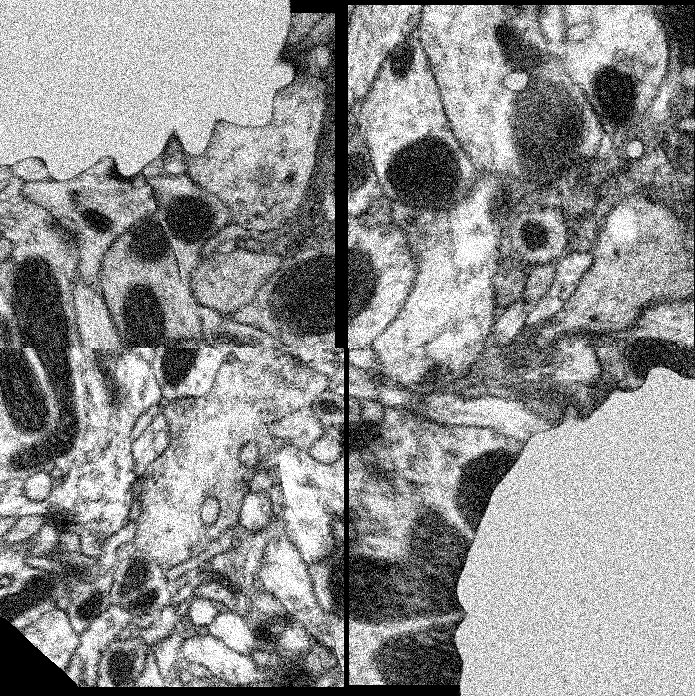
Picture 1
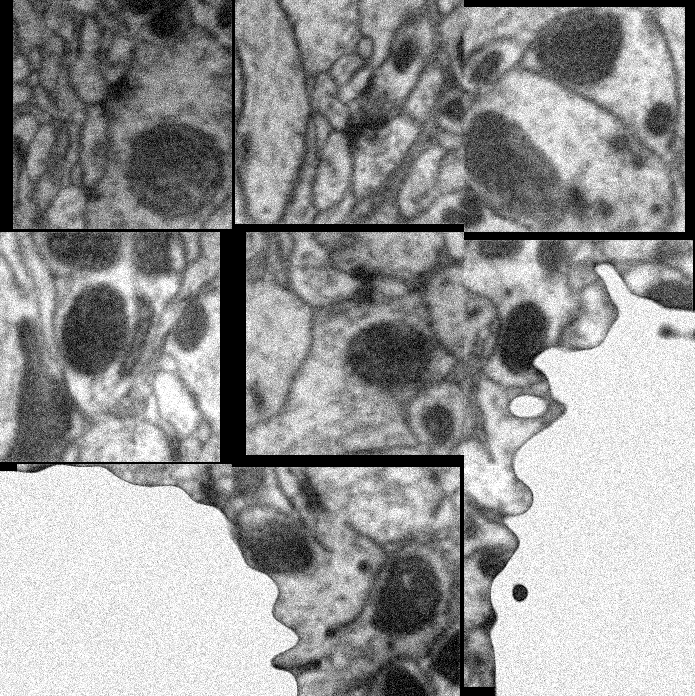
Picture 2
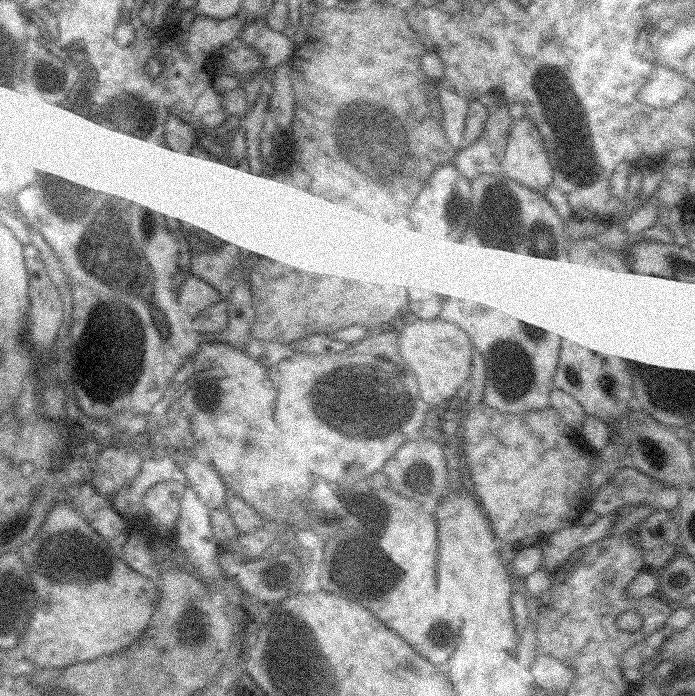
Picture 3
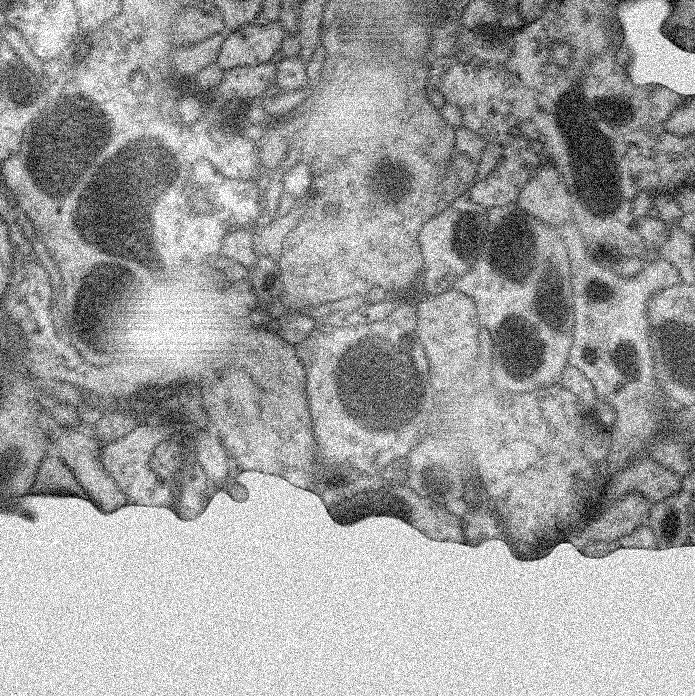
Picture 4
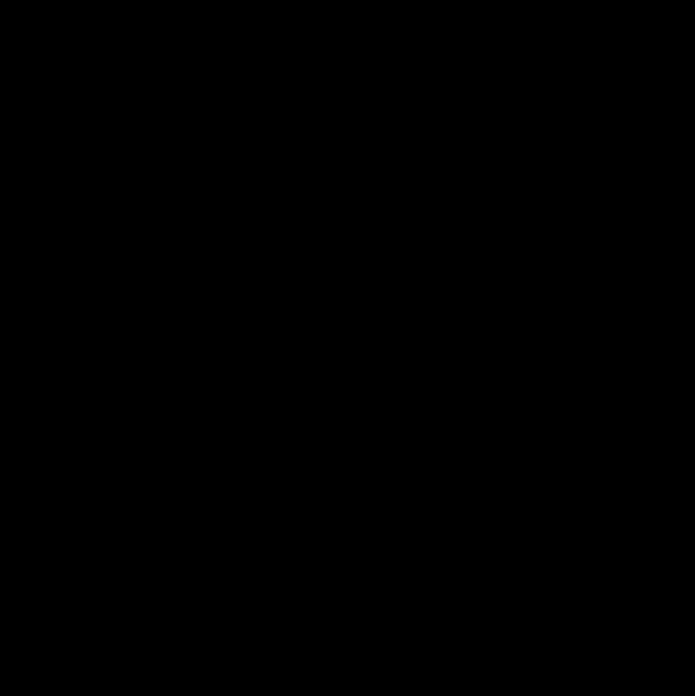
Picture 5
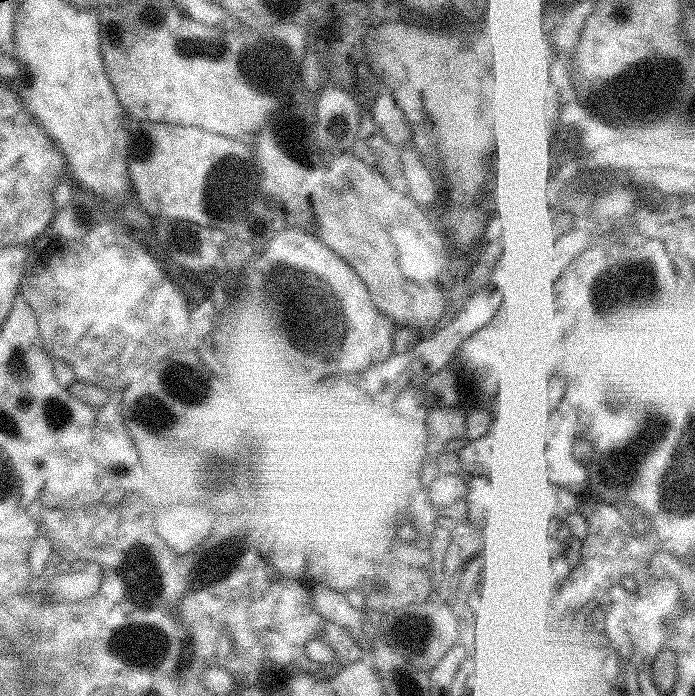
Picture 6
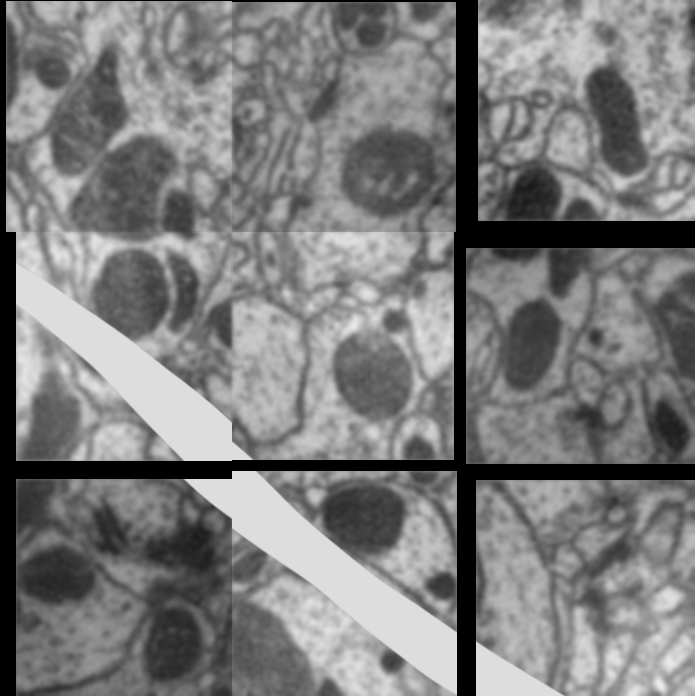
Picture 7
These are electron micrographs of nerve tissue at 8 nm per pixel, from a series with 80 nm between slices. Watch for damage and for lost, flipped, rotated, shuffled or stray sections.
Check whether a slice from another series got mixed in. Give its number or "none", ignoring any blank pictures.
none

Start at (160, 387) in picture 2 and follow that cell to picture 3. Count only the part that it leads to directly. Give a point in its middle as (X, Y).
(205, 479)

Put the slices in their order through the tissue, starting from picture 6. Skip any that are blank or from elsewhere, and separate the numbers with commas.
6, 1, 4, 3, 7, 2

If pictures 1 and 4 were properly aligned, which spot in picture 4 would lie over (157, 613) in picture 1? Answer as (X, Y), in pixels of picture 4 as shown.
(328, 26)

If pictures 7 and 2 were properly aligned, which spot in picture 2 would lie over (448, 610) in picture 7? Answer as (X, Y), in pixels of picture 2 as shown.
(669, 149)

